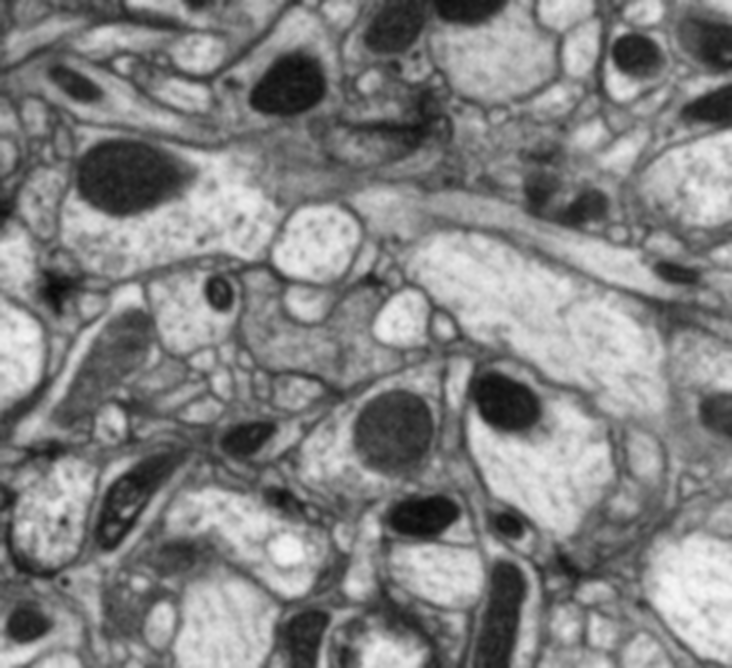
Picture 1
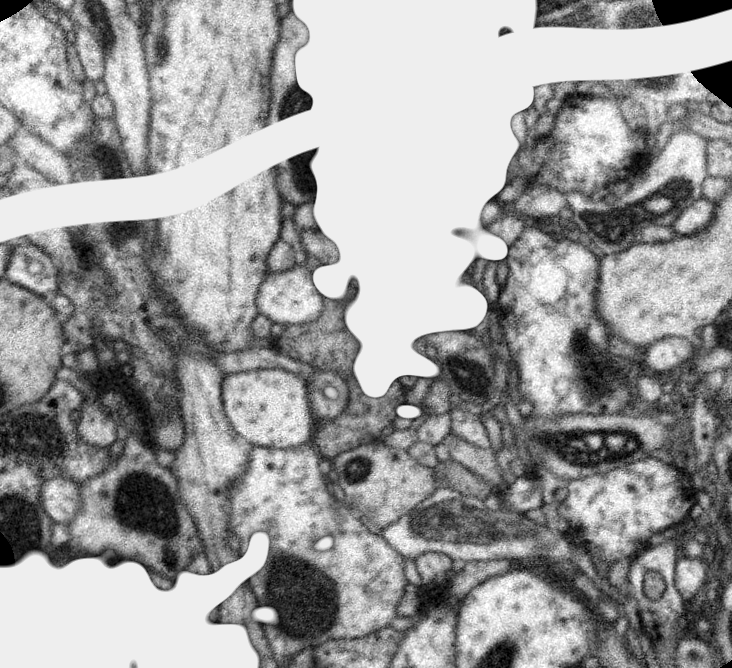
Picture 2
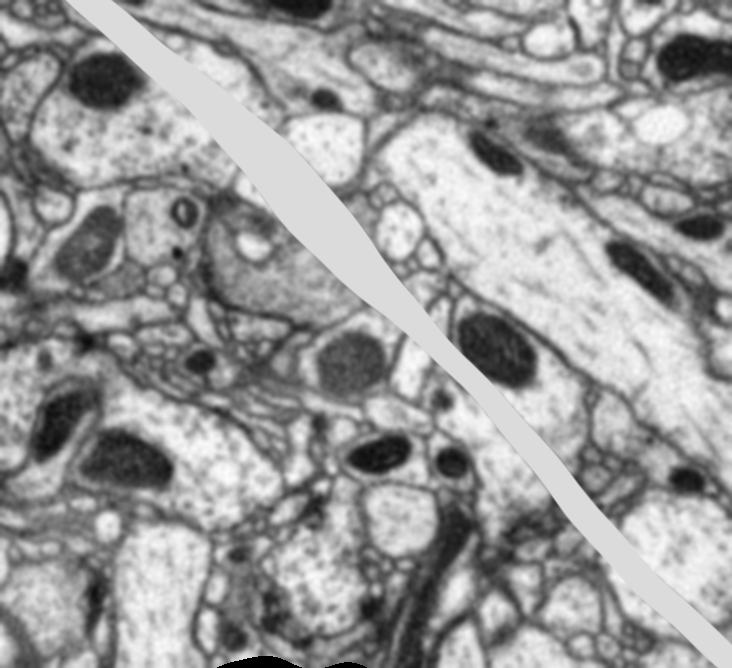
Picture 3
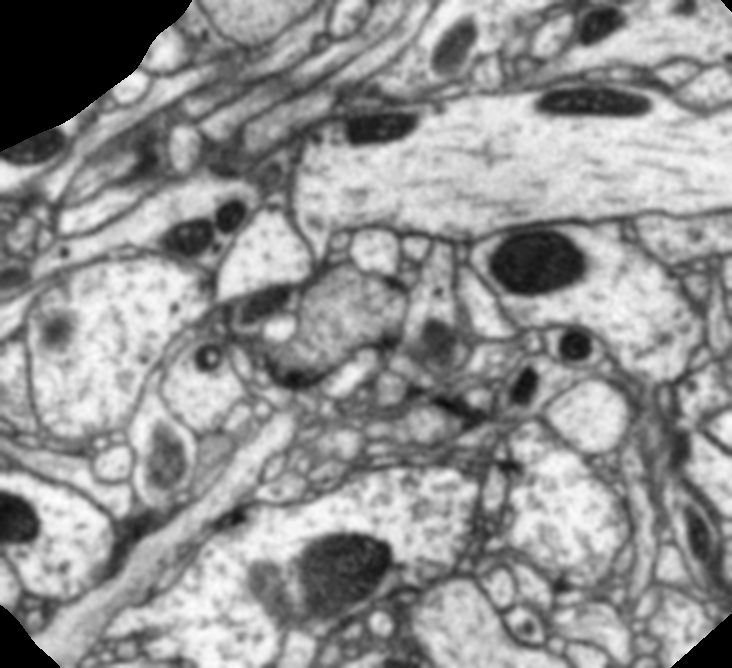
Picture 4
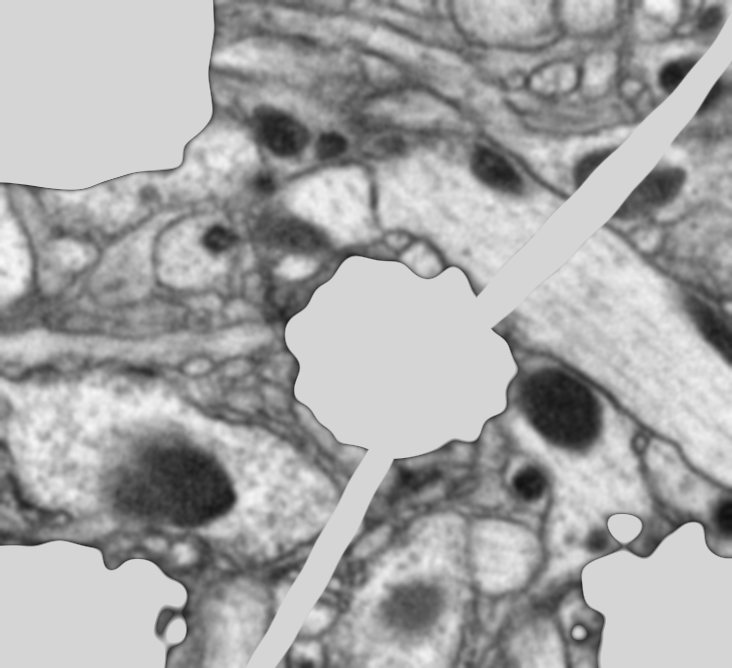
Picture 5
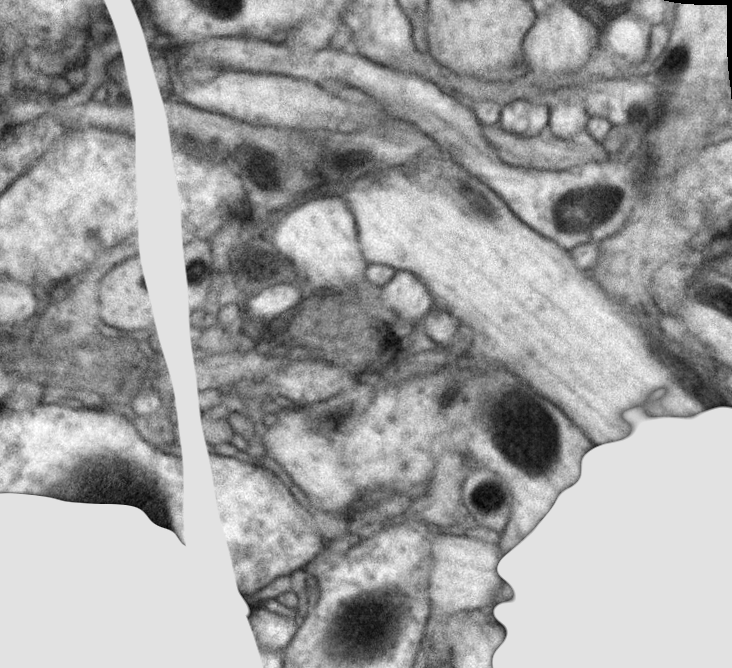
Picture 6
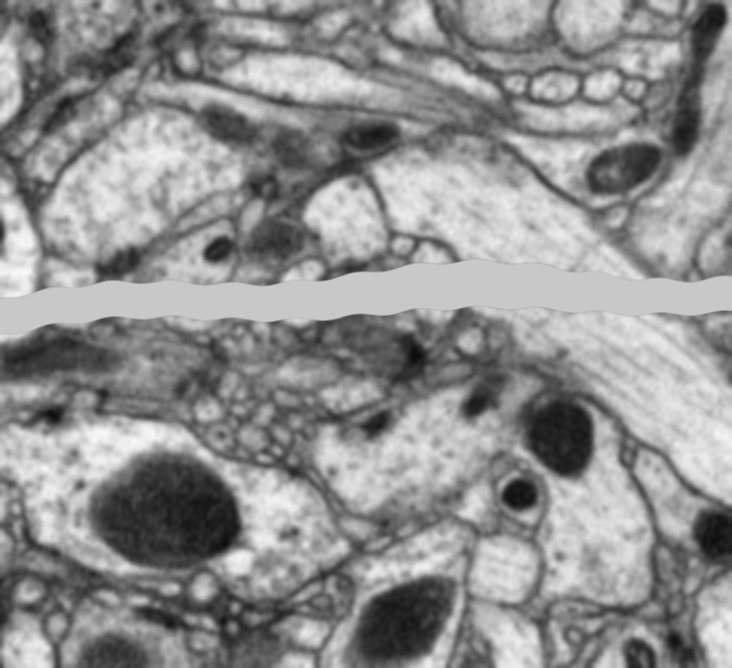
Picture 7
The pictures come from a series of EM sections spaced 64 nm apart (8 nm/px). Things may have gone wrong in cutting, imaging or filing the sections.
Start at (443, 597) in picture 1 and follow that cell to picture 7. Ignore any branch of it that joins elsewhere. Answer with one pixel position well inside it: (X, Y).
(506, 568)

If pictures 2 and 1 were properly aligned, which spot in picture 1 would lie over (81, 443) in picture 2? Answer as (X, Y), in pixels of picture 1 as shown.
(369, 61)

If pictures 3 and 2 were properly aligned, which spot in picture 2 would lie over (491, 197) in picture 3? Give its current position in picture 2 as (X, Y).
(198, 237)

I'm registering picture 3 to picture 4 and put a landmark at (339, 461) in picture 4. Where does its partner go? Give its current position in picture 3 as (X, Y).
(199, 379)

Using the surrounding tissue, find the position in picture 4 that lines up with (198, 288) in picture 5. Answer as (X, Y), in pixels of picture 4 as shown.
(223, 410)

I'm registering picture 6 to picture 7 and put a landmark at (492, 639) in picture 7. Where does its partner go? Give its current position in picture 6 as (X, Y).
(455, 645)

